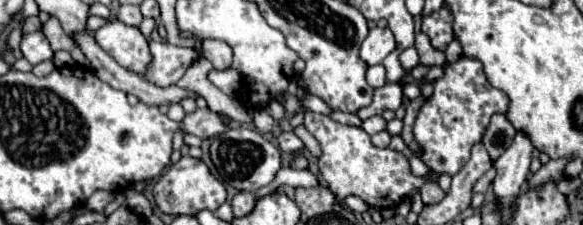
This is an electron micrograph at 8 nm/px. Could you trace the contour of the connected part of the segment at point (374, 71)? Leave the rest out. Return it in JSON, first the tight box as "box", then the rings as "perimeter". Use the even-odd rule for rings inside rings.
{"box":[367,65,385,87],"perimeter":[[[373,65],[367,69],[367,83],[371,87],[381,87],[385,83],[385,67],[383,65]]]}

